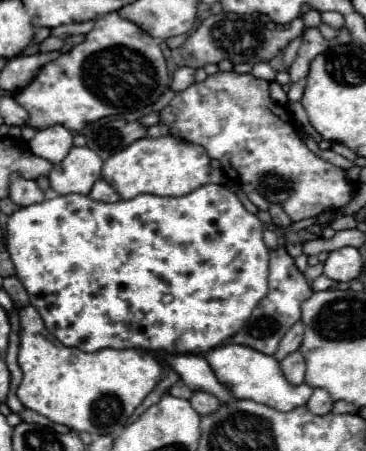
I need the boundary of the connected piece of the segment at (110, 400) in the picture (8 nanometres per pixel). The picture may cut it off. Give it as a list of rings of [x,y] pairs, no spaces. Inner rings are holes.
[[[35,307],[19,309],[21,343],[19,367],[23,371],[17,397],[23,407],[37,411],[53,423],[65,425],[79,433],[117,435],[119,425],[135,411],[135,407],[151,393],[161,379],[161,363],[149,353],[137,349],[101,349],[85,353],[61,345],[47,329]]]

